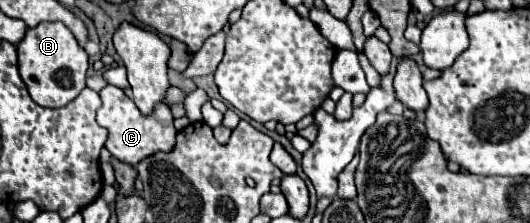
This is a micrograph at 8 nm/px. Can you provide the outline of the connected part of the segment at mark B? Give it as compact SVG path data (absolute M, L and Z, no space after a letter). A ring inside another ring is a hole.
M44 22L36 28L28 28L24 40L16 44L18 48L18 68L32 100L40 106L60 108L74 100L86 86L88 54L80 48L72 32L60 22Z

